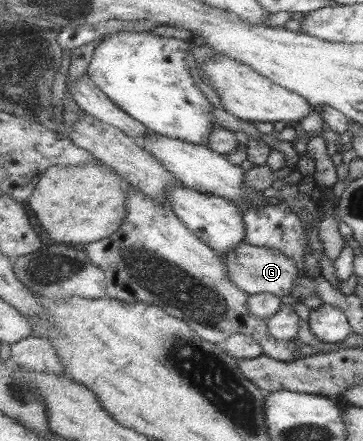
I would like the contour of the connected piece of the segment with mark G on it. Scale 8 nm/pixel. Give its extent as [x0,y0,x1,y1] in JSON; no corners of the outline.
[223,240,301,296]

